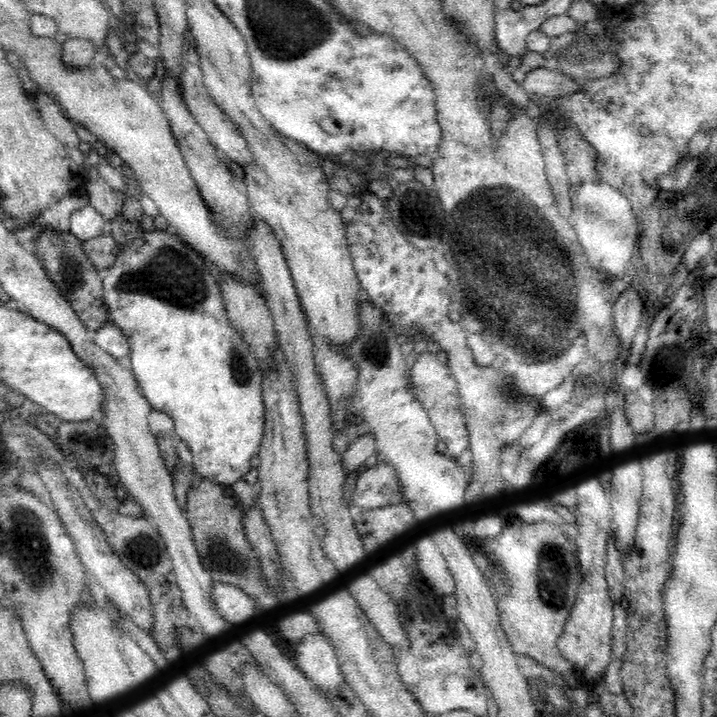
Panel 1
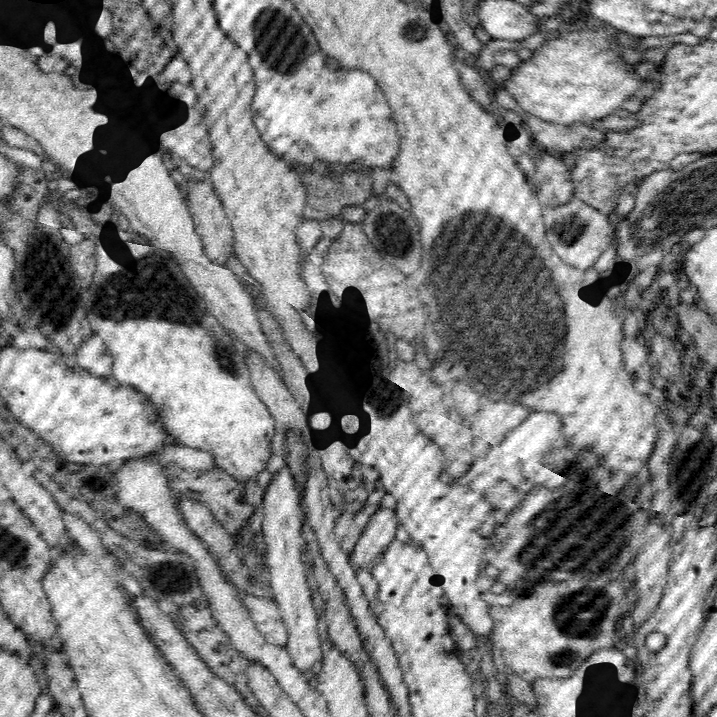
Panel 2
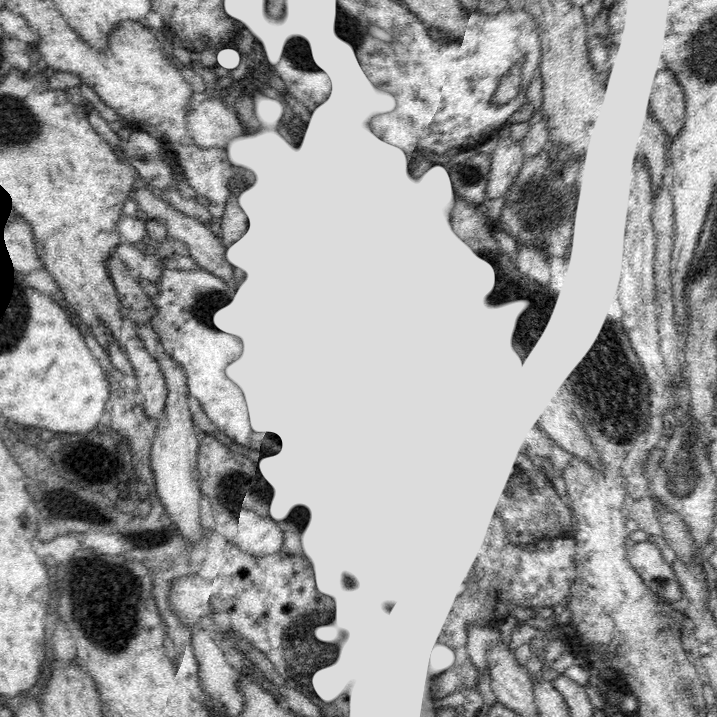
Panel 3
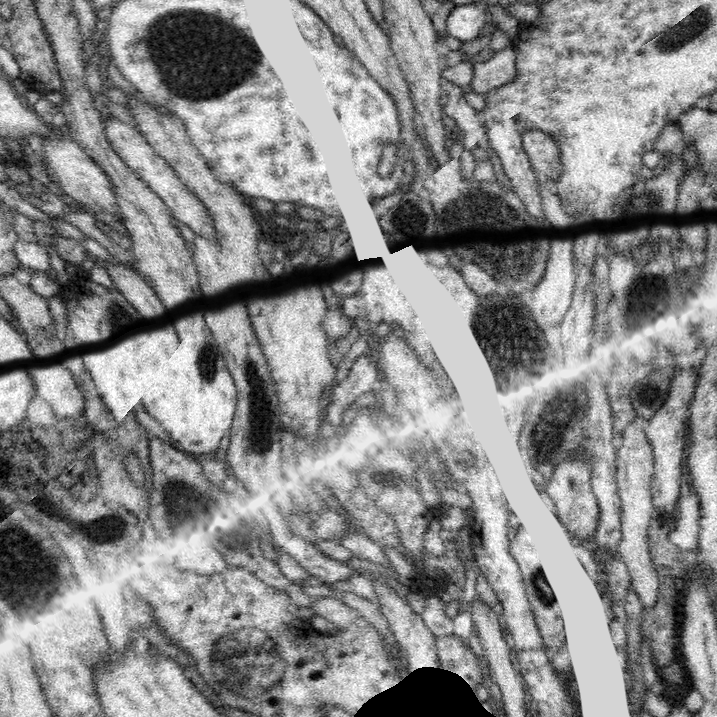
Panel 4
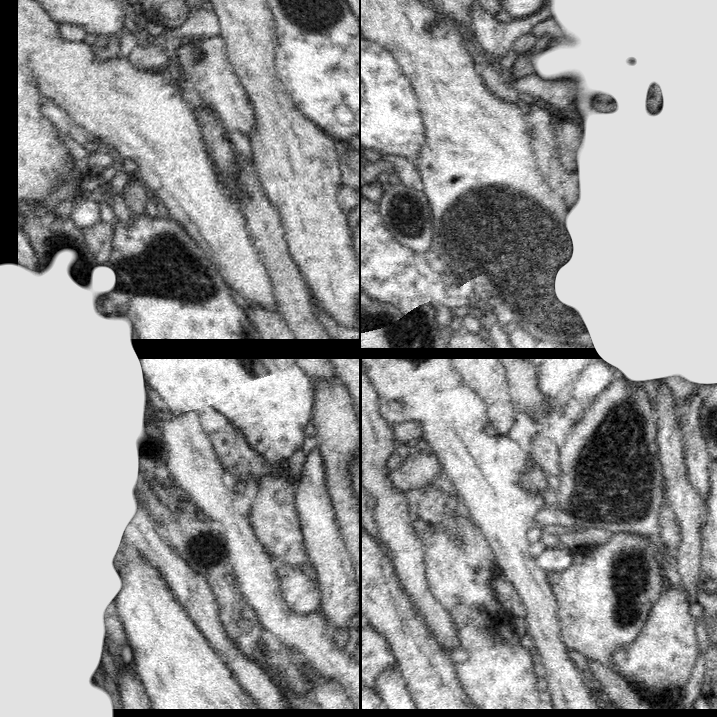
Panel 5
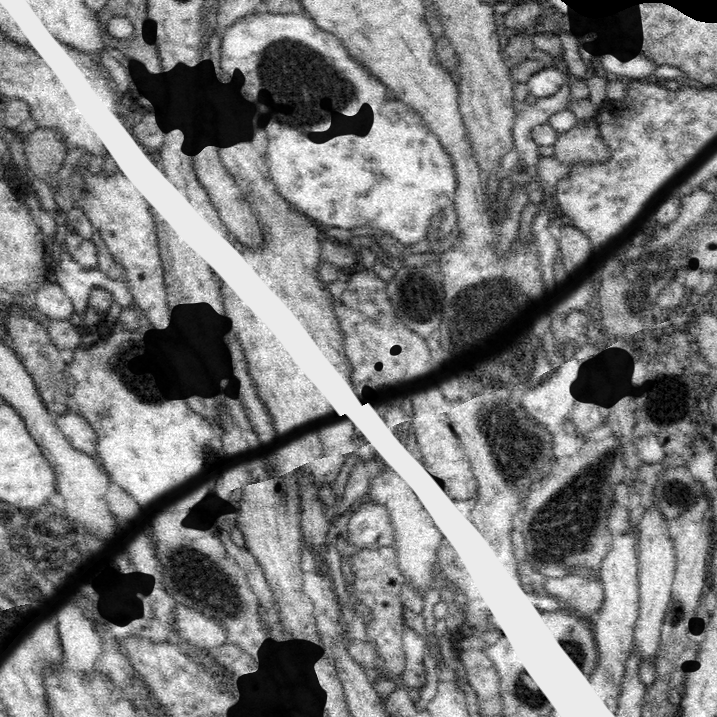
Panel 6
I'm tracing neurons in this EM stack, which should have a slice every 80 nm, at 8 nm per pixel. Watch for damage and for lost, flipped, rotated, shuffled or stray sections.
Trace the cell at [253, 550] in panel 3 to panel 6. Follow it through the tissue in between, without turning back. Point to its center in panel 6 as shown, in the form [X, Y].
[203, 632]

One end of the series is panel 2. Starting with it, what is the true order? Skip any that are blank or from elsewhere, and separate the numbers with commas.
2, 5, 1, 6, 4, 3

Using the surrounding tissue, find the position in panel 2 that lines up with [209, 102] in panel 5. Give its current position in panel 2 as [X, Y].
[176, 147]

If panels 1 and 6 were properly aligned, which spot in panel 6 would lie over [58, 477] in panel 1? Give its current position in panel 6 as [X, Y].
[19, 567]

